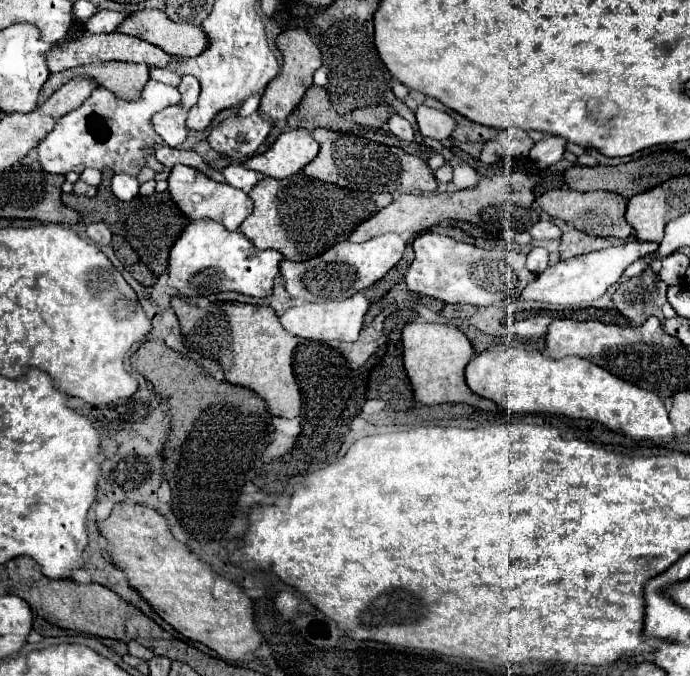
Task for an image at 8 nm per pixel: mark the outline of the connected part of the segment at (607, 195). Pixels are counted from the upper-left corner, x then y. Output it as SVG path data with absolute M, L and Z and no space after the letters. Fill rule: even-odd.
M553 188L537 198L537 204L551 216L561 218L573 224L577 230L583 230L593 236L615 236L627 238L633 234L633 228L625 220L627 200L615 192L575 192L569 188ZM587 220L603 220L603 222L587 222Z

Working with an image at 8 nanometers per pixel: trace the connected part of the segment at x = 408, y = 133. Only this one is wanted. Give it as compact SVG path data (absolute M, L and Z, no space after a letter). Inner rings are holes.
M393 112L393 116L387 120L387 126L389 126L389 132L395 134L397 138L401 138L401 140L409 140L411 142L415 138L415 132L413 132L411 124L403 116L399 116L397 112Z

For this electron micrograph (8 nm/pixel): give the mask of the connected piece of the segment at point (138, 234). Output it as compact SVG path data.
M103 172L103 182L99 186L97 196L85 198L85 196L77 196L77 194L61 194L61 200L65 206L71 206L73 210L81 212L83 224L95 222L95 216L101 212L101 220L107 226L117 226L117 228L123 226L121 234L133 246L133 250L139 254L141 262L145 262L153 270L155 276L161 276L163 272L167 272L169 250L175 244L175 240L181 236L185 226L189 224L185 214L181 214L177 204L171 200L169 192L155 192L151 196L137 196L129 204L119 200L111 192L111 172Z

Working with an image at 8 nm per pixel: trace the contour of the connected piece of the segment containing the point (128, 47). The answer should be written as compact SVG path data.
M113 32L113 34L85 34L77 40L65 42L65 44L57 44L53 46L47 54L47 66L51 72L63 72L67 68L73 66L81 66L81 64L91 64L91 62L105 62L105 60L117 60L117 62L143 62L147 66L157 66L157 68L167 68L171 64L171 56L161 50L155 44L149 44L145 40L137 40L135 36L127 36L121 32Z

